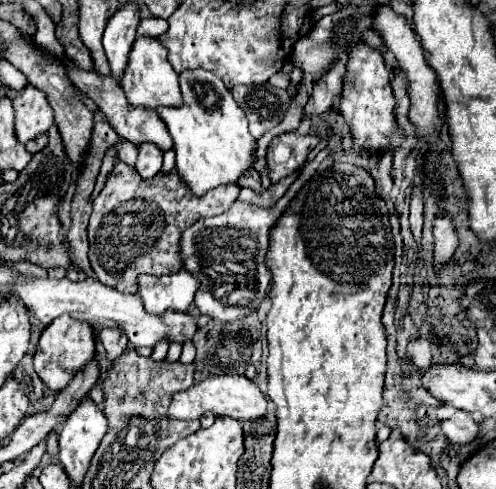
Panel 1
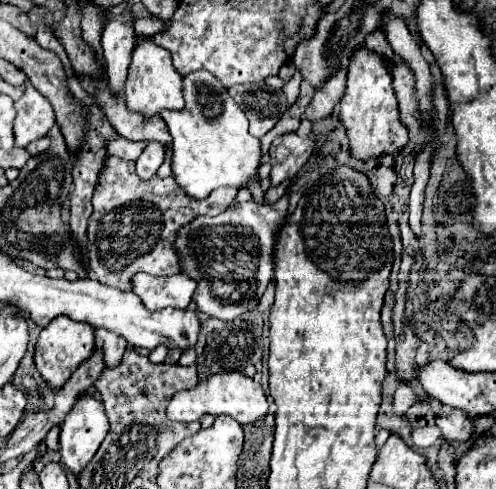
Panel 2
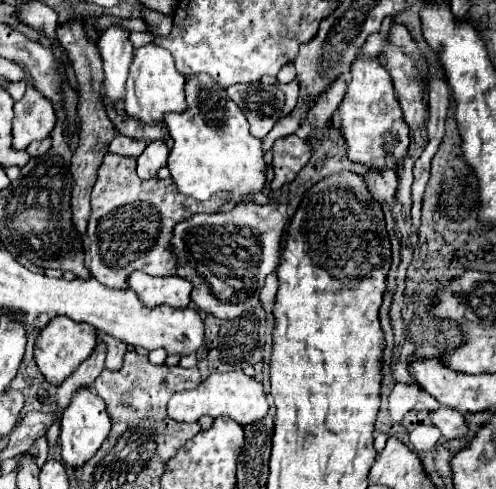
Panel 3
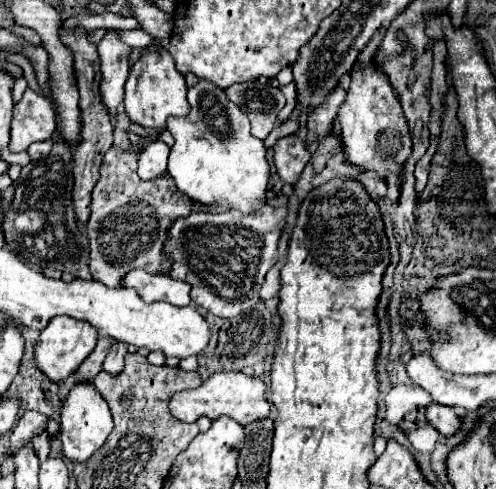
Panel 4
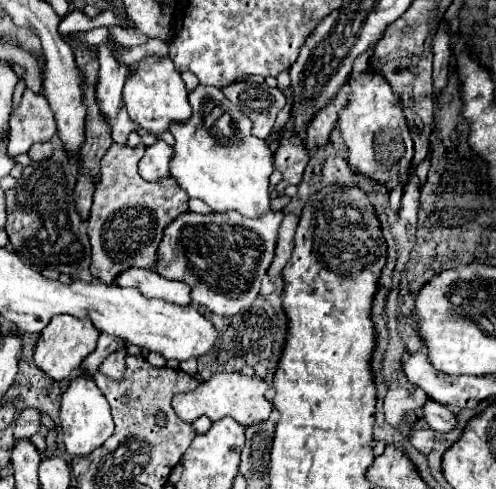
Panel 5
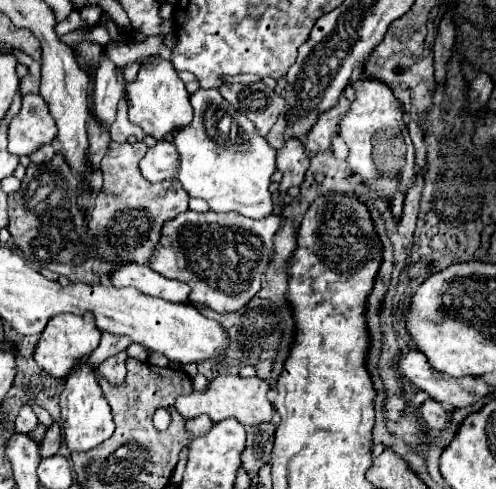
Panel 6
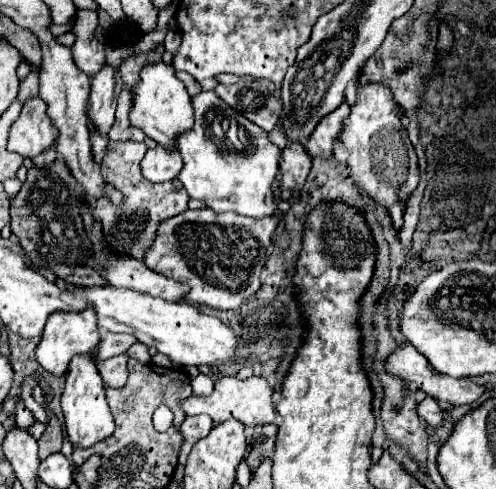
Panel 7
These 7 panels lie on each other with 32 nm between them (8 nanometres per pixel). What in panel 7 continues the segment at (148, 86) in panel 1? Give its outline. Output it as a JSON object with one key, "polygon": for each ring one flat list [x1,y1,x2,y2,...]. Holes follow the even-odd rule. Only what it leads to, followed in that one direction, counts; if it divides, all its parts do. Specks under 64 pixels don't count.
{"polygon":[[164,62,144,66,140,78,142,82,134,86,134,108,130,112,130,124,140,128,156,144,164,144,166,148,176,150,176,140,194,126,192,100,186,92,186,86,174,76,174,68,166,66]]}

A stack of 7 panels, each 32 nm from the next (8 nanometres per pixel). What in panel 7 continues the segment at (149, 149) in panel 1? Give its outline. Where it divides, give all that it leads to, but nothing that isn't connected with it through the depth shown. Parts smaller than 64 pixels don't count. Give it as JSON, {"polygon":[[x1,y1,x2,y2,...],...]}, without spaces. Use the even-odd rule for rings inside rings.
{"polygon":[[164,146,148,150,146,156,142,158,142,176,148,178,150,182,166,182,178,178,180,168,182,168,180,154]]}

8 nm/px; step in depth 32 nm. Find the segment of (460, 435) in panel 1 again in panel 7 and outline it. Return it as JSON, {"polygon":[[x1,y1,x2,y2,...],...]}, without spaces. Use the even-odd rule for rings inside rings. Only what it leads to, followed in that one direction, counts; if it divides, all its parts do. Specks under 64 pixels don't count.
{"polygon":[[426,396,422,402,416,404,416,412,430,426,438,426,442,422,442,408,430,396]]}

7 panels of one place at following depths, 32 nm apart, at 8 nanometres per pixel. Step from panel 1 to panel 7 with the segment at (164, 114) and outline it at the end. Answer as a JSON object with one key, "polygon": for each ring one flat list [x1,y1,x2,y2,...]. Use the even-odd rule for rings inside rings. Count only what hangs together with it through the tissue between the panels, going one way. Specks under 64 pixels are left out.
{"polygon":[[212,90,192,98,192,106,194,128,188,136,178,138,178,150,184,160,178,180,190,198,202,200,214,212,230,210,250,218,274,216,278,206,274,202,272,184,276,182,282,148,270,142,268,132,252,124,240,112,234,112]]}

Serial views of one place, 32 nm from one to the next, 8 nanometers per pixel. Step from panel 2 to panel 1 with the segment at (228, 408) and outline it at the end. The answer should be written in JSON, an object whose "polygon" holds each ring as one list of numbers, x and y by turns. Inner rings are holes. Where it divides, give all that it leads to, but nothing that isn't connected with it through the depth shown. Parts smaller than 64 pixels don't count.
{"polygon":[[216,374,194,384,188,390,176,392,172,404,168,406,168,416,172,416,172,420,198,420,202,414,212,412,220,416,232,416,238,422,248,422,264,416,266,406,268,400,254,380,240,374]]}

